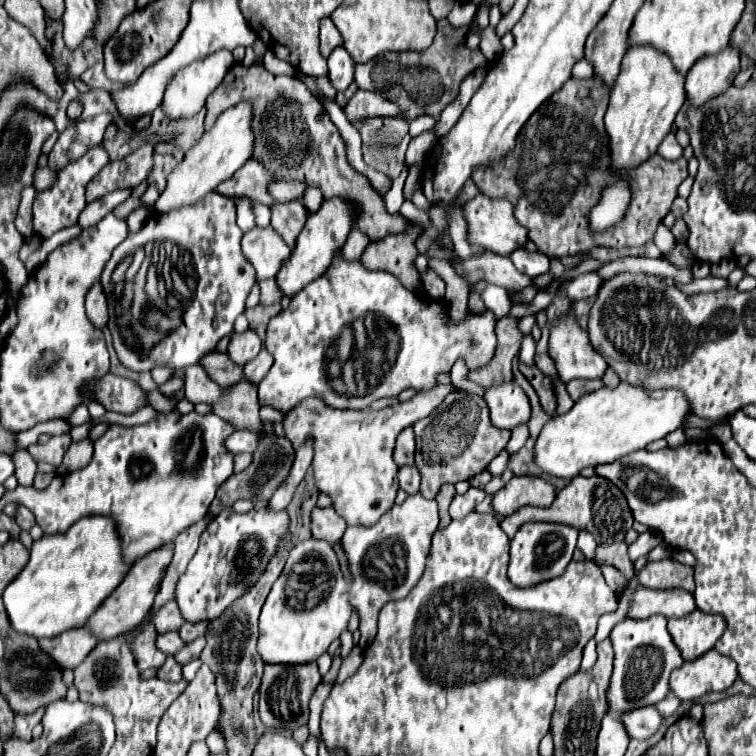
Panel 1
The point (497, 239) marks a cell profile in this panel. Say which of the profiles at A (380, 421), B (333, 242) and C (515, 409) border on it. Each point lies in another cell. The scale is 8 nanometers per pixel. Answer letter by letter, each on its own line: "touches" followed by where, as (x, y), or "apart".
A: apart
B: apart
C: apart

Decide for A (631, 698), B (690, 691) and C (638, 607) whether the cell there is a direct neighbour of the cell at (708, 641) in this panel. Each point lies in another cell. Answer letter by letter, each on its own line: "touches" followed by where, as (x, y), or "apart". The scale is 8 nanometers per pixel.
A: touches (674, 641)
B: touches (700, 655)
C: touches (683, 615)

